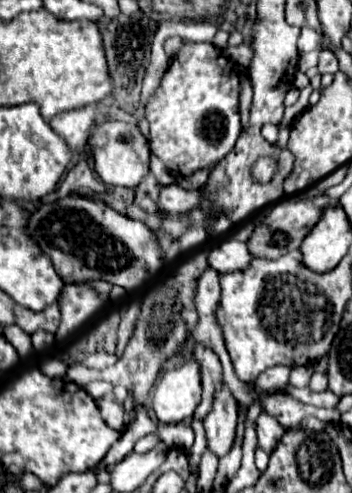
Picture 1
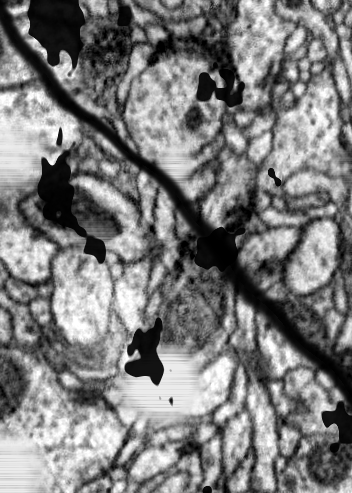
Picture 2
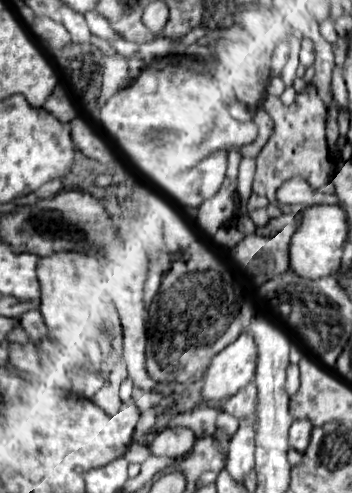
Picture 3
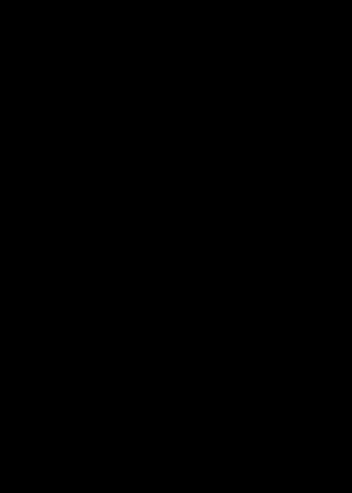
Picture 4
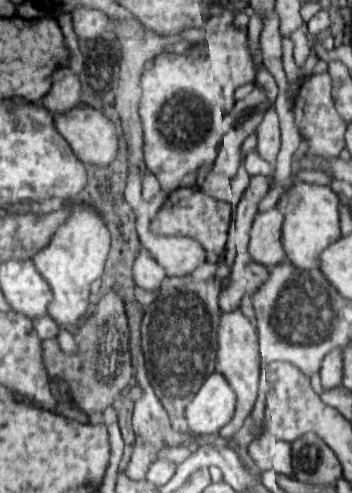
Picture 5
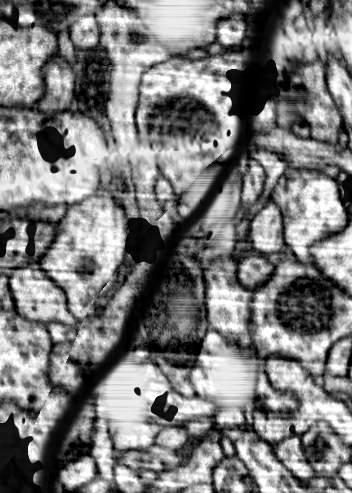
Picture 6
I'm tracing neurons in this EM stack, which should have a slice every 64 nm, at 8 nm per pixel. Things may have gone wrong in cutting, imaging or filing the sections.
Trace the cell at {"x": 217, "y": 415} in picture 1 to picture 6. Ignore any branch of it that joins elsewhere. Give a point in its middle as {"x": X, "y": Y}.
{"x": 233, "y": 491}

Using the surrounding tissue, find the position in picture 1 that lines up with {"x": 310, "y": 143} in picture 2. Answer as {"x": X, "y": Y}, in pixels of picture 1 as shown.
{"x": 324, "y": 144}

